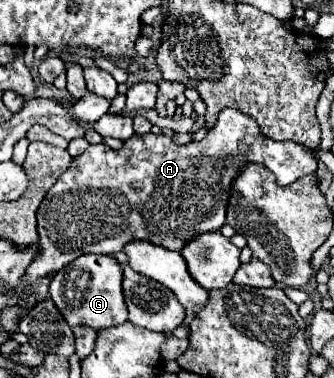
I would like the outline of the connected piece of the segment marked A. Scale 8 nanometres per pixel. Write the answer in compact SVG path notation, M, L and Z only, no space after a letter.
M223 109L219 113L217 125L207 131L205 139L199 143L175 145L165 135L135 133L133 139L123 141L121 149L109 149L103 143L89 145L71 161L69 169L59 175L57 183L47 191L39 205L37 233L41 251L29 265L29 271L21 282L29 285L39 277L54 276L67 263L85 253L111 255L115 251L123 251L123 245L133 239L143 239L163 245L171 251L181 251L181 247L195 235L215 229L219 231L225 223L229 187L245 163L263 163L269 171L275 173L279 185L291 185L293 181L317 169L317 159L309 149L297 145L295 141L273 141L263 137L257 123L235 109Z

